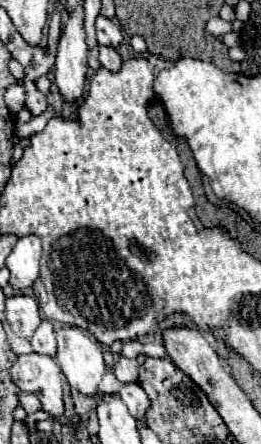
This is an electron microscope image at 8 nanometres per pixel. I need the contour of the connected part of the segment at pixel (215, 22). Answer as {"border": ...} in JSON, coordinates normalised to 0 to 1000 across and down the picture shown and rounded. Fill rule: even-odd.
{"border":[[[816,38],[793,47],[793,70],[816,79],[816,83],[854,83],[870,74],[885,74],[885,52],[854,47],[847,38]]]}

